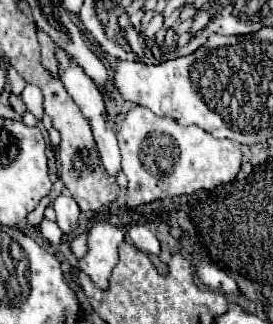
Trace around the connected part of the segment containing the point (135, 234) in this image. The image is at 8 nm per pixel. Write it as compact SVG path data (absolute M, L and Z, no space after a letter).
M133 225L129 229L129 237L137 249L151 253L151 255L159 255L159 251L161 251L159 239L149 231L147 225Z

